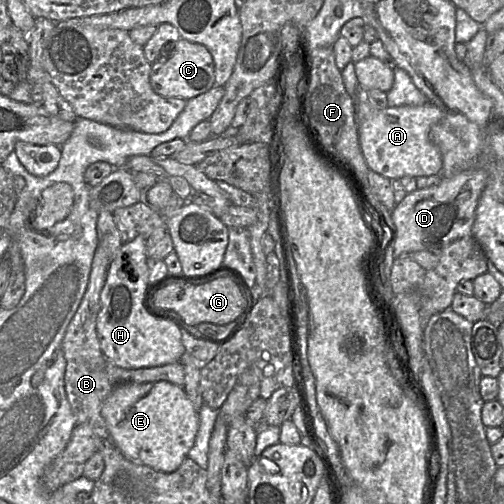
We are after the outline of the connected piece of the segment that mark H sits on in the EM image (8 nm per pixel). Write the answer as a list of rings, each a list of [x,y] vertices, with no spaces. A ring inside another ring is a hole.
[[[137,236],[131,242],[122,244],[117,255],[109,263],[105,284],[100,295],[96,331],[102,353],[115,365],[125,369],[156,367],[179,362],[186,351],[182,342],[181,329],[172,321],[154,318],[142,306],[144,290],[149,283],[146,254],[148,237]]]

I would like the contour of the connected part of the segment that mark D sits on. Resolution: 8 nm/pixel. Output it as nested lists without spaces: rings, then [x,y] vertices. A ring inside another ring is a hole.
[[[470,169],[451,178],[442,178],[437,185],[417,188],[408,193],[391,210],[396,228],[394,259],[431,247],[444,247],[454,240],[471,235],[477,204],[486,182],[487,173],[484,169]]]

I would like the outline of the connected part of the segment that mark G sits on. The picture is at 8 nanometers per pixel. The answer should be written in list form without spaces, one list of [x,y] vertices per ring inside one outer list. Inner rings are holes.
[[[222,277],[201,285],[169,284],[156,293],[153,304],[159,311],[174,312],[186,326],[198,327],[201,323],[232,325],[245,308],[245,296],[231,278]]]

